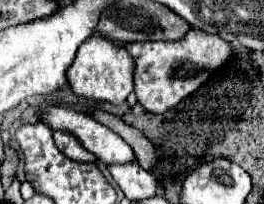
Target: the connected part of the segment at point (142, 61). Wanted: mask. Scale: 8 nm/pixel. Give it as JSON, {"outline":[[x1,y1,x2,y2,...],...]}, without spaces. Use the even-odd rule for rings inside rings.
{"outline":[[195,28,189,30,185,38,175,40,175,42,131,42,131,44,127,44,127,50,131,52,131,56,137,64,137,68,135,68,135,94,137,94,137,100,139,100,139,104,145,106,147,112,153,112,153,114,163,114,163,112,175,108,181,100,185,100,199,86,203,86,215,70,223,68,233,58,233,50,231,50,229,42,225,42,217,34,209,34,209,32,195,30]]}

